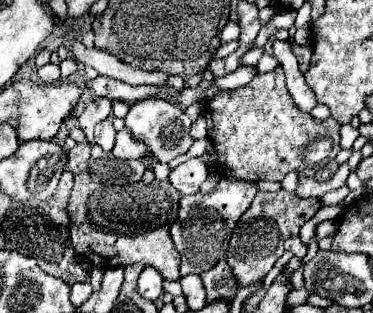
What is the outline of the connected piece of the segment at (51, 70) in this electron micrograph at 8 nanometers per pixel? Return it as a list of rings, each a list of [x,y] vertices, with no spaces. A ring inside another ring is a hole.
[[[48,63],[42,69],[38,69],[38,77],[42,79],[42,83],[54,83],[60,77],[60,67],[54,63]]]

